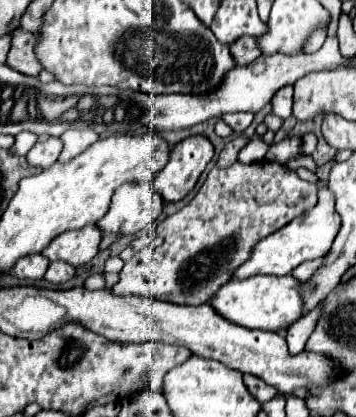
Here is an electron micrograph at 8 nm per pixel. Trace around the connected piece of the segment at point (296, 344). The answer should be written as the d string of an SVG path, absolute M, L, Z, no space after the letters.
M321 300L319 306L317 306L313 312L309 312L307 316L303 316L303 320L299 320L297 324L291 324L291 326L289 326L287 346L289 346L289 352L291 352L291 354L297 354L297 352L301 352L301 350L305 348L305 340L311 336L311 330L317 326L317 320L319 320L319 316L321 316L321 312L323 312L323 310L321 310L323 302L325 302L325 300Z

